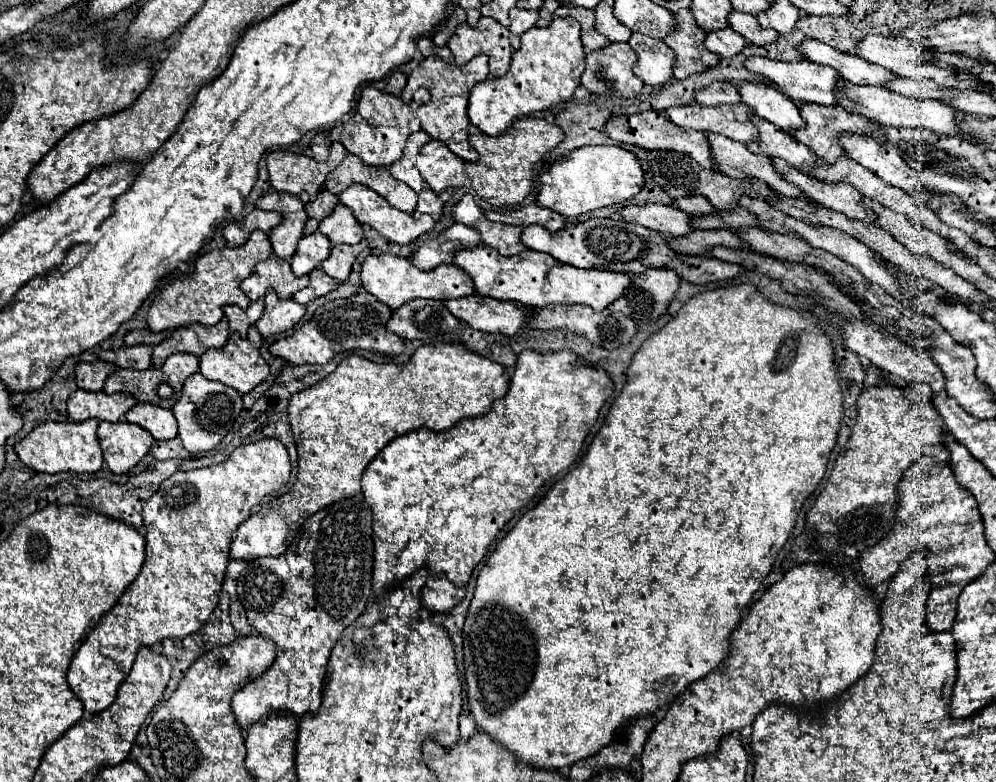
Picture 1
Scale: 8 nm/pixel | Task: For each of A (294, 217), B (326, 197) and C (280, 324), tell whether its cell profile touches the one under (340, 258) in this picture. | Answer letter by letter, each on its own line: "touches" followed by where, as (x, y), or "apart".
A: apart
B: apart
C: apart

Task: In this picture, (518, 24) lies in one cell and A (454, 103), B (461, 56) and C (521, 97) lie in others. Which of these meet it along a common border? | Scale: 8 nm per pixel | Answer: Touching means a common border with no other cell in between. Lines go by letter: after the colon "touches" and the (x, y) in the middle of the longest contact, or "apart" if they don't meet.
A: apart
B: touches (509, 38)
C: touches (521, 35)

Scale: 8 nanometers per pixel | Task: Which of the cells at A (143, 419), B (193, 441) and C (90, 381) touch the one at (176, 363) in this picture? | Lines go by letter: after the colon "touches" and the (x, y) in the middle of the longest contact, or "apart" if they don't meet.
A: touches (154, 405)
B: touches (182, 388)
C: touches (107, 377)

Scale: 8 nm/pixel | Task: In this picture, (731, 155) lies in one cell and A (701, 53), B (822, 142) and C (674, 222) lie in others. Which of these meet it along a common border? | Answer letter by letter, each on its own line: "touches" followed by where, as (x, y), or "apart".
A: apart
B: apart
C: apart

